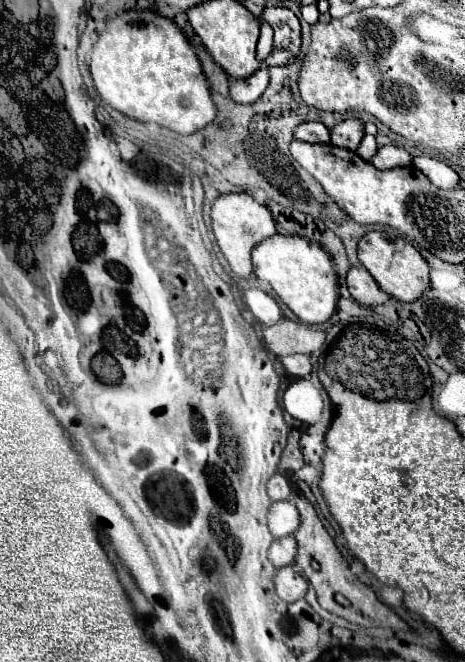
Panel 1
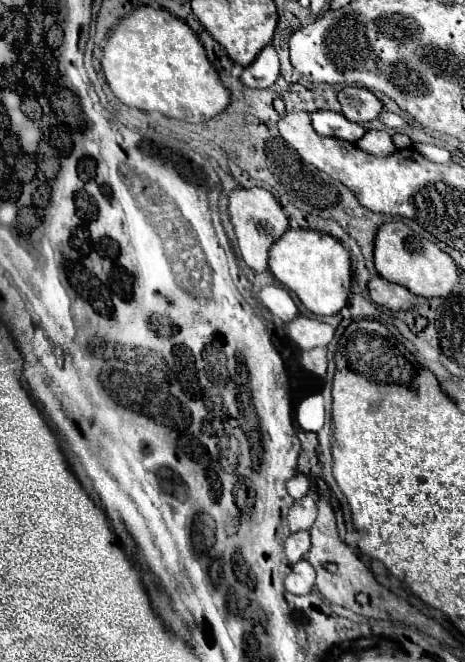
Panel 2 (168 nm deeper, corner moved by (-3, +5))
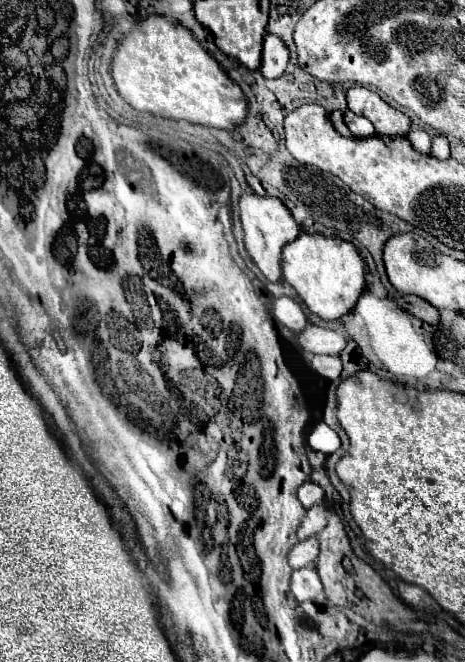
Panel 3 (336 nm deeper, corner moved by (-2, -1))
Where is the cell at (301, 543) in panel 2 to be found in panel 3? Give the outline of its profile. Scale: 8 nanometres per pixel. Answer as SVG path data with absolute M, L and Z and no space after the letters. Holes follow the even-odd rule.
M314 536L298 542L288 554L288 562L294 570L308 566L308 564L314 564L316 558L318 558L318 540Z

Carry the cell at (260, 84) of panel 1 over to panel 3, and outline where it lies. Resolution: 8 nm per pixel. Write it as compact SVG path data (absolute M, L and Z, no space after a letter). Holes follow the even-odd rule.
M266 34L264 38L264 52L262 52L262 64L260 72L264 78L274 80L284 74L288 66L288 48L284 42L272 34Z

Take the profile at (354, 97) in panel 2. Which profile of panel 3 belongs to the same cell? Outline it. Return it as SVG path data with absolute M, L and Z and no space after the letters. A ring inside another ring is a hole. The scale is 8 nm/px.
M364 86L350 88L346 92L346 102L348 110L366 116L374 124L378 136L406 136L410 130L410 118L406 114L392 108L376 92Z

